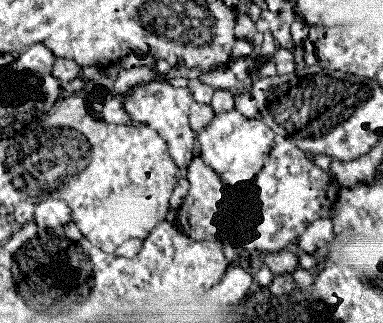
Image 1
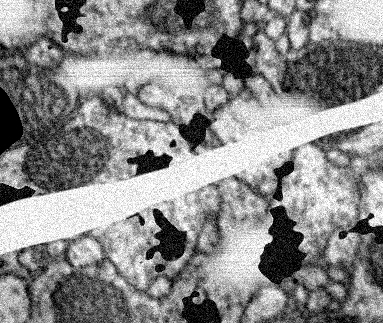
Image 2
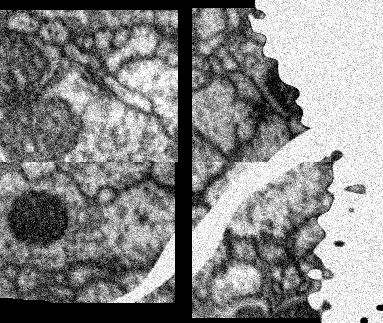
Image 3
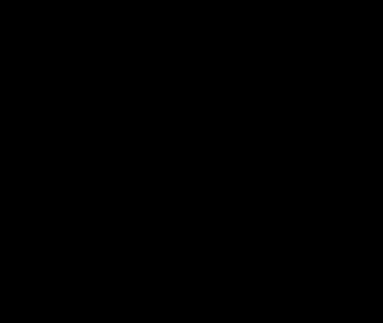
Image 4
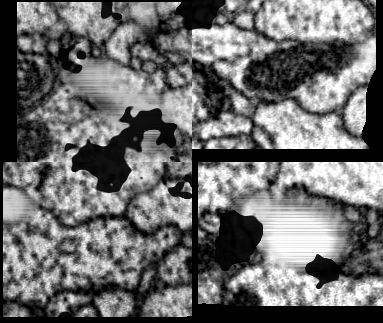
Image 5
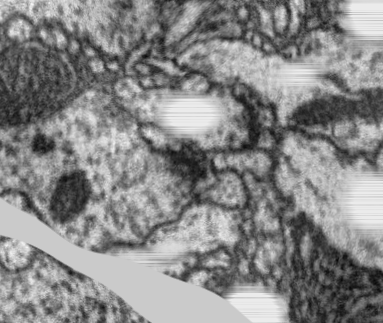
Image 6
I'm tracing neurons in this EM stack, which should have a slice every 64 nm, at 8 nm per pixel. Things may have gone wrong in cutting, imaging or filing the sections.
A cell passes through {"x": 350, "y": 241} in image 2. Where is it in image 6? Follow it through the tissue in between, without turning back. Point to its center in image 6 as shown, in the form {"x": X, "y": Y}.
{"x": 271, "y": 251}

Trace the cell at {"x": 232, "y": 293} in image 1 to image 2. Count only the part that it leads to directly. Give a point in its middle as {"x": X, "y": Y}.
{"x": 268, "y": 305}

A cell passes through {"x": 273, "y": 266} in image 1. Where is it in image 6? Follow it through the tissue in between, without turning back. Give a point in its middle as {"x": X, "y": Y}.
{"x": 222, "y": 259}

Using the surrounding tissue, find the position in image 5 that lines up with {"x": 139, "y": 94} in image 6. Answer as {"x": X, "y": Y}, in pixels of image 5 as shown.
{"x": 125, "y": 81}

